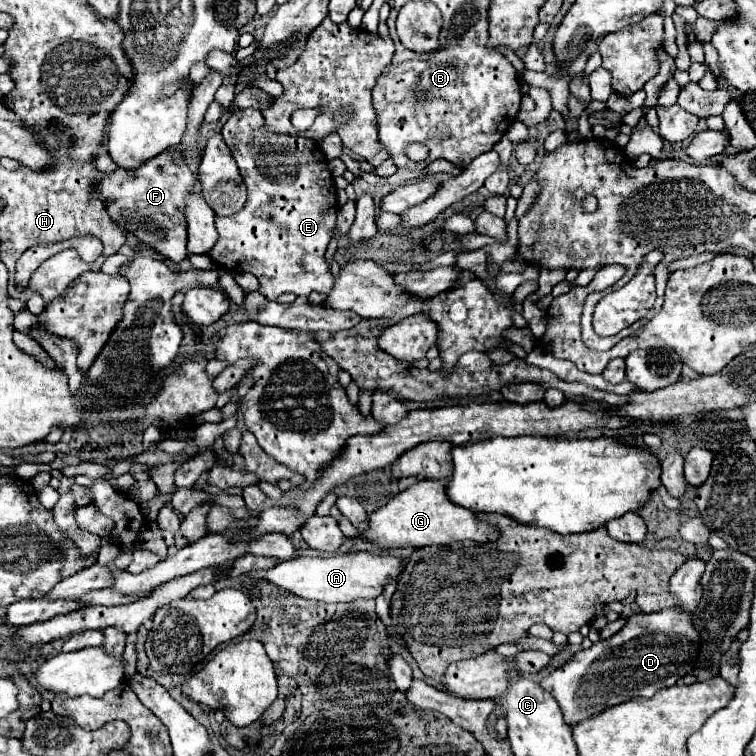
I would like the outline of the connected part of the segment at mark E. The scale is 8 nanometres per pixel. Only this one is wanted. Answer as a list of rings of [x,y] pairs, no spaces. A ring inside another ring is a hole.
[[[257,108],[237,110],[221,130],[231,154],[241,170],[241,176],[247,186],[247,202],[245,206],[229,216],[229,218],[215,218],[215,226],[219,232],[219,240],[209,252],[213,262],[235,274],[235,272],[251,272],[259,278],[259,292],[269,298],[277,300],[281,294],[295,294],[295,296],[309,296],[311,292],[329,292],[333,288],[335,278],[325,262],[325,250],[333,236],[335,228],[335,212],[337,212],[337,188],[333,184],[333,176],[327,168],[327,158],[321,154],[321,148],[305,138],[305,136],[289,136],[289,134],[269,134],[265,130],[263,116]]]

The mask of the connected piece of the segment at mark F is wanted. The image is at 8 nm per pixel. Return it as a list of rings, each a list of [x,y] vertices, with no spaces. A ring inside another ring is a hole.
[[[163,152],[145,162],[135,174],[117,168],[113,174],[105,174],[99,192],[105,196],[109,216],[137,238],[145,248],[153,248],[179,264],[187,258],[187,222],[185,222],[185,198],[193,190],[193,174],[187,166],[177,166],[179,152]]]

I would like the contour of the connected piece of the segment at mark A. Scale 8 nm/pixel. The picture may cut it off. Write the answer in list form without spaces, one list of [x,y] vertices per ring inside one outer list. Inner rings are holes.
[[[355,552],[355,554],[337,554],[327,558],[297,556],[277,564],[271,570],[265,570],[265,574],[271,584],[301,598],[311,598],[319,602],[353,602],[359,598],[377,598],[383,592],[387,582],[399,578],[399,574],[403,572],[403,566],[405,566],[405,560],[399,556]]]

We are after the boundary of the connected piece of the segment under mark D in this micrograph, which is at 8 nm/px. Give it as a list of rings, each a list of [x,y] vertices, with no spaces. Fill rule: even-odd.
[[[677,606],[651,614],[641,612],[631,616],[615,636],[599,640],[589,650],[581,650],[565,666],[545,676],[541,688],[553,694],[565,722],[575,726],[577,722],[631,698],[653,698],[657,690],[669,688],[687,676],[693,670],[697,656],[699,634],[689,614],[677,610]]]

